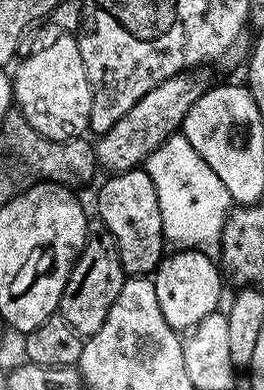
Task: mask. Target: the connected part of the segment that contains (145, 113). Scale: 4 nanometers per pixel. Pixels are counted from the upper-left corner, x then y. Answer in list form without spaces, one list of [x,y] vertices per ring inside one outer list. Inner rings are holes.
[[[189,70],[179,72],[174,78],[166,78],[150,94],[142,94],[110,130],[99,133],[95,141],[96,163],[105,173],[115,174],[118,172],[129,172],[131,168],[141,167],[147,161],[148,156],[162,146],[172,136],[181,131],[186,114],[194,102],[198,102],[200,93],[204,91],[209,83],[208,76],[204,70]]]

